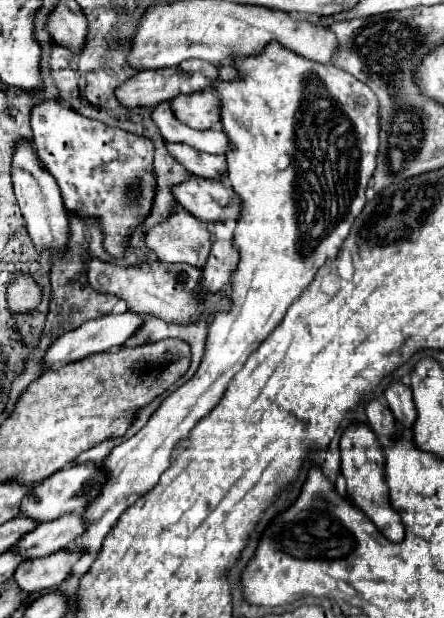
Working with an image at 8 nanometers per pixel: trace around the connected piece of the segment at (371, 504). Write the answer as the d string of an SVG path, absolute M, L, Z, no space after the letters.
M366 422L350 424L340 438L340 456L342 456L342 474L348 484L348 498L362 506L368 518L378 526L388 540L400 542L404 538L404 526L396 514L396 510L388 502L388 486L384 480L384 450L370 426Z

